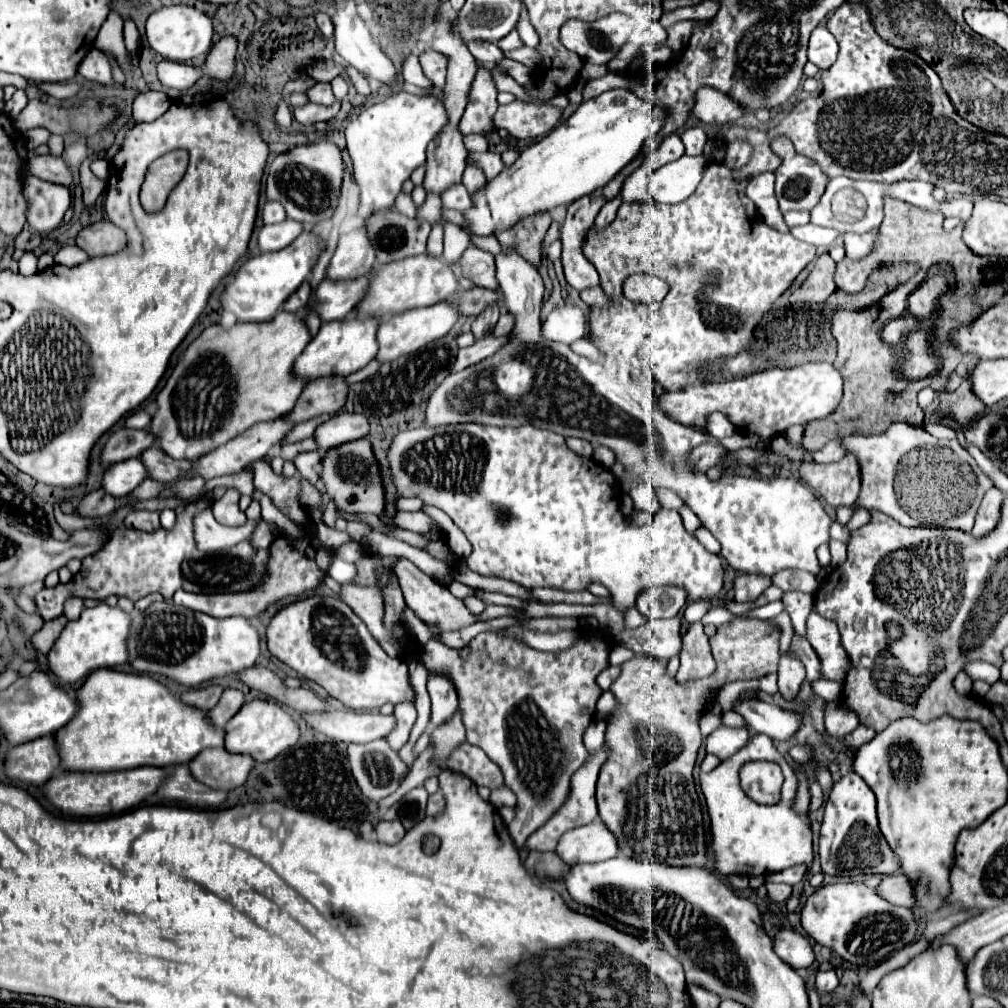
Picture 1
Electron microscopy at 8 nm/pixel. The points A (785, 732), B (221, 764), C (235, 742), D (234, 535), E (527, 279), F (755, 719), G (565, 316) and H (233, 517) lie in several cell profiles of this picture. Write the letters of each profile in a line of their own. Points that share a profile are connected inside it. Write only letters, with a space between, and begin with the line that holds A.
A F
B
C
D
E
G
H

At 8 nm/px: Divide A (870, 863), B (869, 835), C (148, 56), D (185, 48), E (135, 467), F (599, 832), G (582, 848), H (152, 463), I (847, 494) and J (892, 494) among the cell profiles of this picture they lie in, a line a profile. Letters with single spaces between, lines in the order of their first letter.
A B
C
D
E
F G
H
I
J

